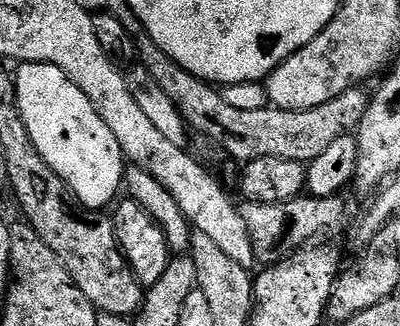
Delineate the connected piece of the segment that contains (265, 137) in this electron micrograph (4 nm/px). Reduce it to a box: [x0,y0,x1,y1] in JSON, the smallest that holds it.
[140,36,371,163]

